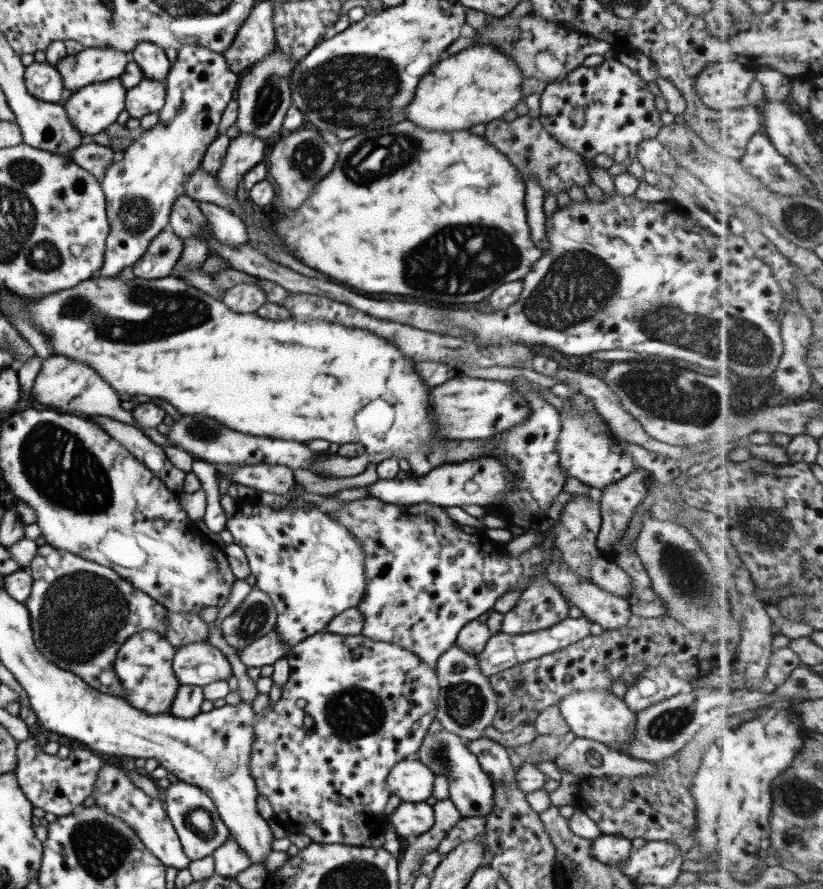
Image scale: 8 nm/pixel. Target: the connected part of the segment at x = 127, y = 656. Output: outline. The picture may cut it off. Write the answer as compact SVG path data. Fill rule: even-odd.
M143 630L128 638L117 652L114 663L114 670L124 687L122 698L134 708L139 708L148 714L168 713L180 685L172 668L176 651L166 636L153 630Z

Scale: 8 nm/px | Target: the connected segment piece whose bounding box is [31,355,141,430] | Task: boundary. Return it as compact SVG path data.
M52 355L51 357L42 359L41 362L40 371L31 389L32 400L36 400L40 404L50 404L50 406L58 408L59 412L63 410L63 412L80 412L80 414L109 416L110 418L138 426L141 430L141 426L133 419L133 414L121 407L121 400L118 394L114 392L114 389L109 384L106 384L106 381L101 376L97 375L97 372L91 366L88 366L85 362L78 362L73 358L62 355Z

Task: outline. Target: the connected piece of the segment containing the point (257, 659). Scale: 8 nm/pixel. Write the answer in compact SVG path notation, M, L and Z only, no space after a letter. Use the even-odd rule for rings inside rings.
M274 630L262 635L262 638L258 638L258 640L253 640L243 649L237 650L237 655L247 667L261 668L268 666L268 664L273 665L282 656L286 656L288 652L290 652L290 648L283 644L278 633Z

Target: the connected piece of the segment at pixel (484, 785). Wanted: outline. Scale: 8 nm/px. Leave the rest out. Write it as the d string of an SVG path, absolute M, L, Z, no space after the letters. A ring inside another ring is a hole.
M443 728L440 732L435 732L432 735L426 734L419 752L420 761L431 768L436 775L444 774L448 779L449 797L462 818L486 817L493 812L494 785L482 770L477 756L466 747L464 739Z

